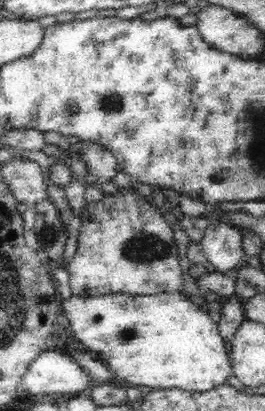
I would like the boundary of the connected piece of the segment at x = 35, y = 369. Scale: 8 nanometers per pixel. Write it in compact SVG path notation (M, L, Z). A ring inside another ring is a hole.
M45 349L22 375L18 391L30 395L50 395L50 393L78 395L90 385L92 378L82 366L68 355Z

